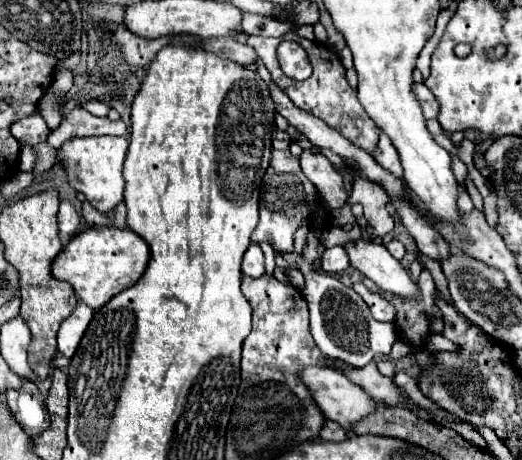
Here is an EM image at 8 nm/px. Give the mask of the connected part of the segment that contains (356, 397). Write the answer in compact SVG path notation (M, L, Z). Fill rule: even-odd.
M306 366L300 372L300 380L306 384L306 388L310 390L314 402L324 412L324 416L330 420L336 420L346 430L350 430L354 422L358 422L362 416L368 416L376 408L376 402L338 370L332 370L326 366Z

